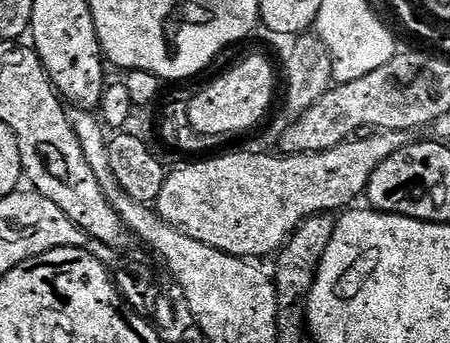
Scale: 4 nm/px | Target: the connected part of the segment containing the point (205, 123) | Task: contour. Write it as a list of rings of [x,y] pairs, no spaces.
[[[247,58],[244,62],[237,63],[228,74],[213,79],[195,99],[190,99],[193,128],[197,128],[197,132],[220,136],[247,130],[266,116],[274,94],[275,74],[271,71],[270,64],[263,58]]]

